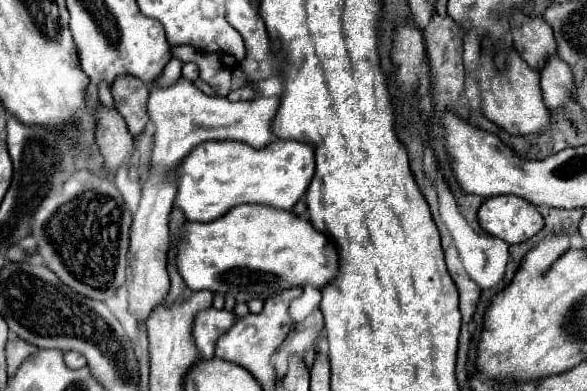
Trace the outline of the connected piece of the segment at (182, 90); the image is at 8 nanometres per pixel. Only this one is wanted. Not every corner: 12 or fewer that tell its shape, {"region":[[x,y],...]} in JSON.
{"region":[[150,85],[152,169],[132,221],[128,311],[168,291],[174,171],[204,141],[272,141],[278,97]]}

